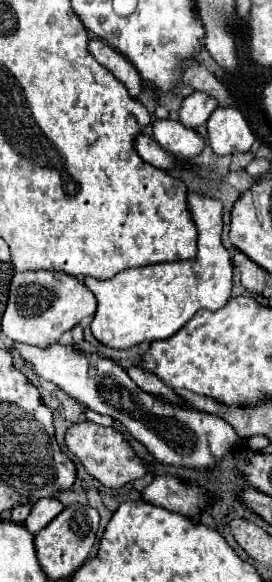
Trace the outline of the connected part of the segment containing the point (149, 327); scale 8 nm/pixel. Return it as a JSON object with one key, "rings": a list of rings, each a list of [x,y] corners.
{"rings":[[[188,194],[188,208],[198,228],[198,254],[194,260],[132,268],[110,280],[84,278],[84,284],[98,302],[90,328],[94,338],[104,346],[124,350],[142,342],[166,340],[174,336],[196,310],[220,310],[228,302],[232,290],[232,262],[220,240],[222,204],[200,194]]]}

